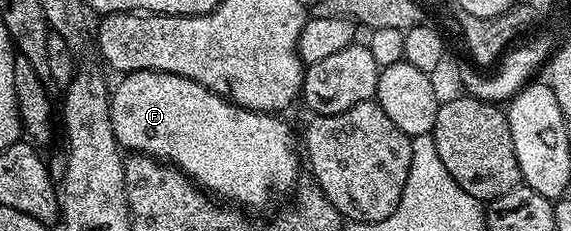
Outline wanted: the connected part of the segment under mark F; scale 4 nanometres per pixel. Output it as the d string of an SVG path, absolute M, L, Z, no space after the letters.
M141 70L140 72L126 73L120 80L123 81L121 81L116 88L114 85L114 87L110 89L111 125L113 126L113 134L117 138L120 149L126 150L131 154L152 156L155 160L162 160L165 164L173 164L176 168L180 168L184 174L190 176L200 188L206 190L212 197L218 198L228 205L238 206L243 210L248 210L247 208L267 208L278 196L285 195L287 191L288 195L288 193L296 187L297 181L300 179L298 176L299 160L301 164L301 152L297 147L297 136L291 133L291 128L283 121L284 117L282 115L272 114L270 112L254 112L248 108L242 108L226 100L224 96L219 96L213 90L209 90L189 78L178 76L177 74L169 74L168 72Z

